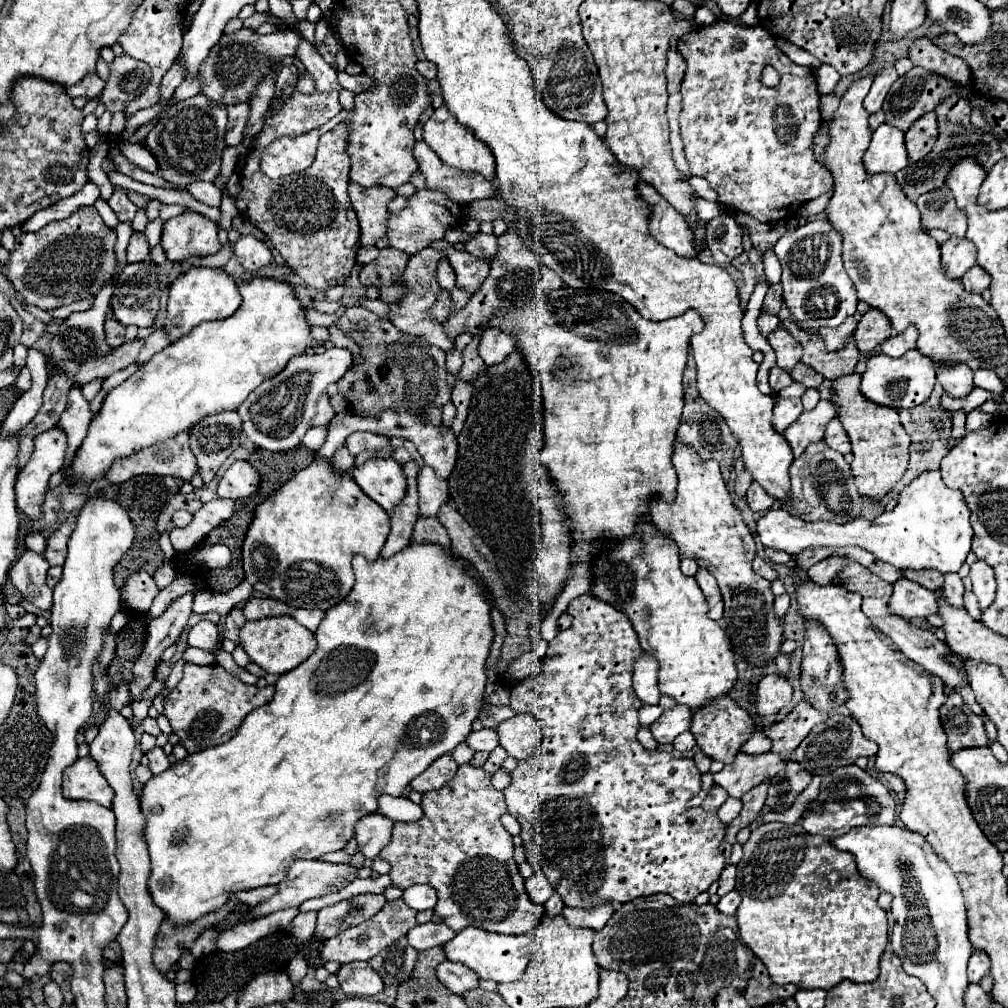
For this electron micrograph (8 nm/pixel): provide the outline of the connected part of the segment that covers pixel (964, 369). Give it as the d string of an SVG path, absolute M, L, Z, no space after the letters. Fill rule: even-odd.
M936 365L936 377L938 383L944 387L944 391L952 397L966 397L976 385L974 385L974 373L968 365Z

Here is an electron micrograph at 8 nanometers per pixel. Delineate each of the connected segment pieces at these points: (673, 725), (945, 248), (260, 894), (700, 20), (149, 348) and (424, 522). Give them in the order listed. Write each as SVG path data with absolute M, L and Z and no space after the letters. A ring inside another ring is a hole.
M676 705L672 709L666 709L658 721L650 725L650 731L658 743L672 743L676 735L690 729L692 709L686 705Z
M950 237L942 245L942 269L948 277L960 279L970 267L976 265L976 245L966 237Z
M268 885L268 887L260 887L260 889L240 891L240 893L236 893L236 897L238 897L242 903L246 903L246 905L252 907L252 905L258 905L260 901L270 899L274 893L276 893L276 887L274 887L274 885Z
M698 7L696 15L694 15L696 25L714 25L716 21L718 21L718 17L708 7Z
M156 329L144 343L144 349L140 351L138 365L146 365L158 351L162 351L168 345L168 335L164 329Z
M418 517L414 531L412 531L412 541L418 543L438 543L446 551L450 551L450 537L438 517Z

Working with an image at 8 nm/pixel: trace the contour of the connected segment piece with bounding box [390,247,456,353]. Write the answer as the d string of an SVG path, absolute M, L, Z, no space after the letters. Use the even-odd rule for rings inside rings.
M428 247L428 249L424 249L424 251L420 251L420 253L416 253L416 255L410 257L408 267L406 267L406 273L404 273L404 281L408 281L408 285L406 285L406 297L400 301L400 305L390 305L390 321L392 321L398 329L402 329L404 333L420 335L420 337L424 337L430 345L434 345L434 347L442 349L444 353L448 353L448 351L452 351L452 349L456 347L456 345L454 345L454 339L450 339L450 337L444 333L442 323L432 321L432 319L428 317L430 305L434 305L434 303L436 303L436 297L440 295L440 285L438 285L438 281L436 281L436 265L438 265L440 261L444 261L444 259L448 259L446 253L444 253L444 251L438 251L438 249L432 249L432 247Z

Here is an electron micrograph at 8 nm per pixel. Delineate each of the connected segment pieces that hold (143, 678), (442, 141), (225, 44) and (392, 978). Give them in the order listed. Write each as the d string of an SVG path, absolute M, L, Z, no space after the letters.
M184 593L182 597L172 601L160 617L152 619L152 623L148 625L148 643L144 643L144 653L140 655L140 661L136 661L132 669L134 673L134 679L130 683L132 701L142 699L142 693L154 681L154 671L160 663L164 649L178 641L192 613L192 599L194 593Z
M446 107L434 109L432 117L424 123L424 141L438 153L438 157L446 165L456 167L460 171L480 173L480 175L484 175L490 181L494 179L494 157L492 157L492 151L468 127L460 125L460 121L456 121L456 117Z
M240 29L232 35L222 35L220 41L210 49L208 61L200 65L200 81L202 81L202 93L224 105L234 103L248 103L256 85L262 81L262 75L270 71L270 63L282 61L284 57L294 57L296 47L300 43L300 35L296 35L290 29L280 29L272 35L258 35L252 29Z
M406 935L396 941L396 945L382 949L376 957L368 959L368 965L384 979L386 985L398 985L412 973L416 965L418 951L412 949L406 941Z

